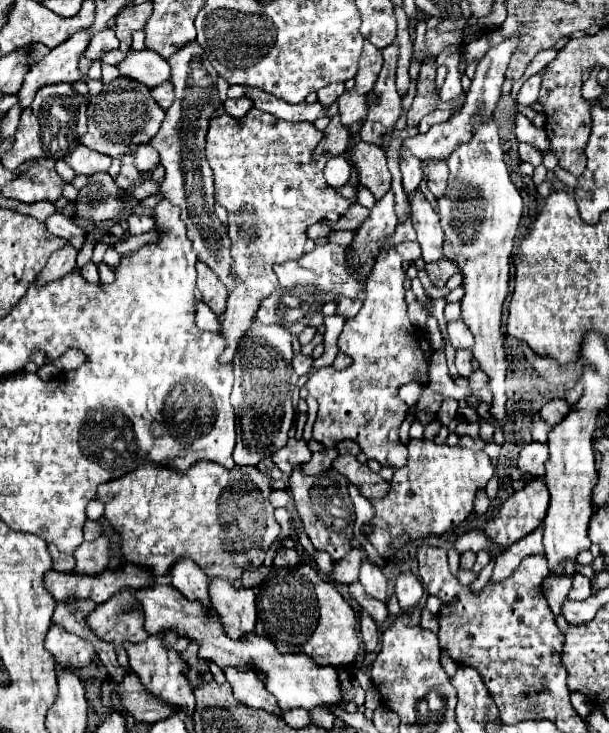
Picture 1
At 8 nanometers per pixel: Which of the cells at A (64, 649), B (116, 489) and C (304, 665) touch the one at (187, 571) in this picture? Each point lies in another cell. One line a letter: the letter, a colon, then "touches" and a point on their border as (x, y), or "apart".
A: apart
B: touches (194, 562)
C: touches (188, 599)

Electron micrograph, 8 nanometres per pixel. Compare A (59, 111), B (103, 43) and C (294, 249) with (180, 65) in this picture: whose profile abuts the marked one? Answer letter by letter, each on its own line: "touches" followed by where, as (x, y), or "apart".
A: apart
B: apart
C: touches (207, 160)

